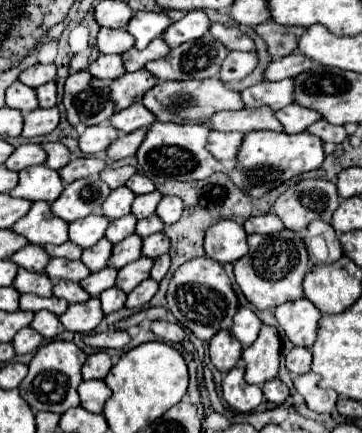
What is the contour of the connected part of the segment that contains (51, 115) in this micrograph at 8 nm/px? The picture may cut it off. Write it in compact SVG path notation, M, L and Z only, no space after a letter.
M50 107L50 109L34 109L24 117L24 129L22 129L22 137L38 137L38 135L46 135L50 131L56 129L60 121L58 115L58 107Z

